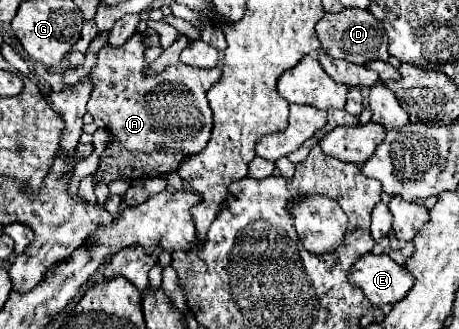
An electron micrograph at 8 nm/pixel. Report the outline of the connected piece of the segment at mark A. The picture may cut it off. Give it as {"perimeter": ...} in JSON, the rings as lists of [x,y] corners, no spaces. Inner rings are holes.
{"perimeter":[[[133,35],[121,47],[105,45],[99,55],[97,63],[91,69],[93,91],[87,103],[87,111],[101,119],[107,131],[121,141],[121,145],[129,151],[181,151],[185,155],[195,155],[205,149],[211,137],[213,113],[205,99],[207,89],[219,81],[221,69],[197,69],[185,63],[177,63],[167,67],[163,73],[145,77],[143,57],[145,45],[141,35]]]}

